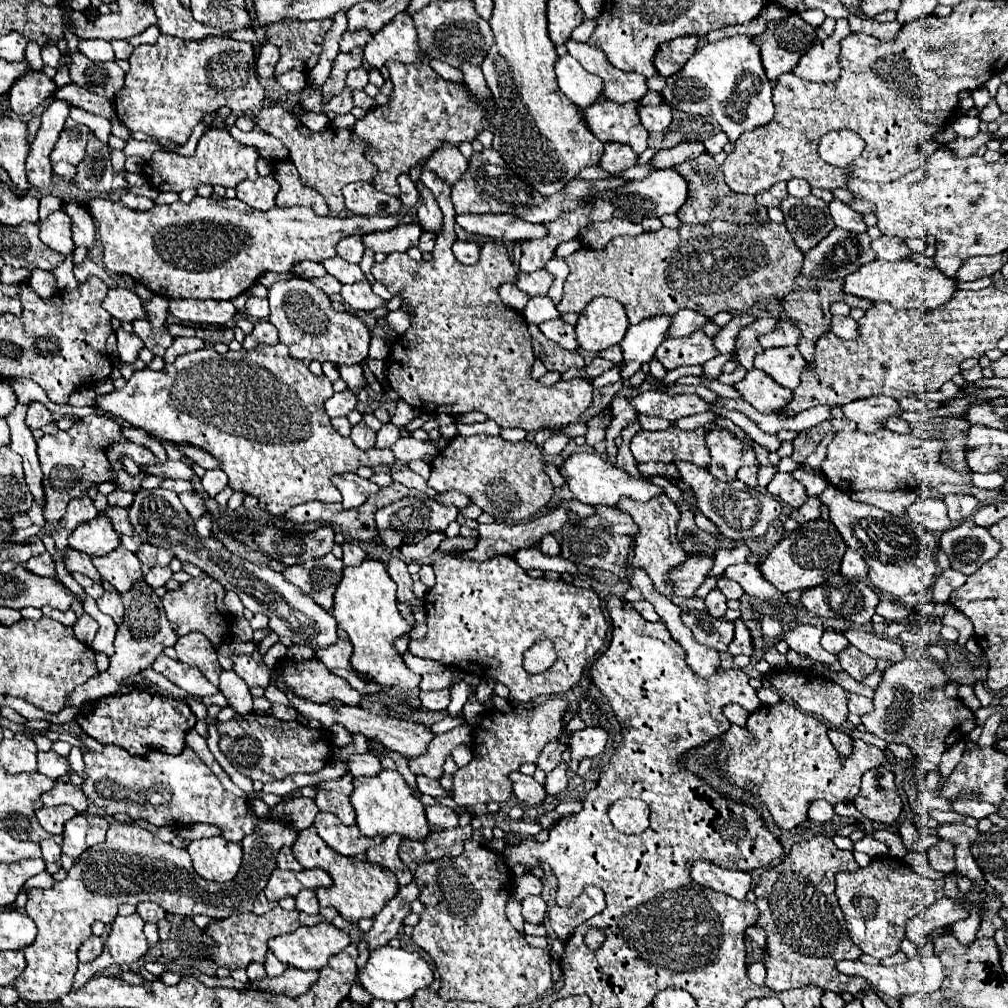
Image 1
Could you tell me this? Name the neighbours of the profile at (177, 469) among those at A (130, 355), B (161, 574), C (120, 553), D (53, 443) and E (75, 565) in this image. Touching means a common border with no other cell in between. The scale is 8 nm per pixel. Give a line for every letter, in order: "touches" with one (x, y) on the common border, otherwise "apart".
A: apart
B: apart
C: apart
D: touches (148, 465)
E: apart

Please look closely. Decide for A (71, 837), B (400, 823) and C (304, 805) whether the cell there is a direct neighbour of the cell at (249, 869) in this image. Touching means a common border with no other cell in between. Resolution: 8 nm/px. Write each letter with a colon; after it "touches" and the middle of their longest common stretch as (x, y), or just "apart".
A: touches (95, 845)
B: apart
C: touches (284, 820)

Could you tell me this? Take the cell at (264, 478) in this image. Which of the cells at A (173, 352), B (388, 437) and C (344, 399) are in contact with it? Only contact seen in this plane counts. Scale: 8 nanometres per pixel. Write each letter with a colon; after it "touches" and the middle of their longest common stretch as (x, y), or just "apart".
A: touches (183, 354)
B: touches (381, 448)
C: touches (325, 408)

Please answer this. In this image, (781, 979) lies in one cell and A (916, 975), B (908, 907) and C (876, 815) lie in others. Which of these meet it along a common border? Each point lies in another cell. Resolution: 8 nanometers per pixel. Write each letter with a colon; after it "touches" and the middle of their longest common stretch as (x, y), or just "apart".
A: touches (852, 975)
B: touches (841, 908)
C: apart

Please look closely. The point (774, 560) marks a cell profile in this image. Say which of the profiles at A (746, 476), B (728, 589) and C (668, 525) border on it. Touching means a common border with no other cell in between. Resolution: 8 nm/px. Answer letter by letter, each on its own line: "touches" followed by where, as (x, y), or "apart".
A: apart
B: apart
C: apart

